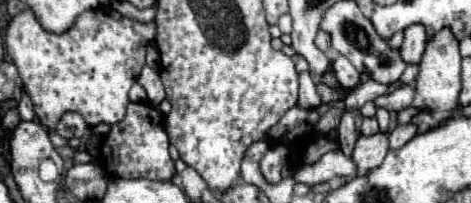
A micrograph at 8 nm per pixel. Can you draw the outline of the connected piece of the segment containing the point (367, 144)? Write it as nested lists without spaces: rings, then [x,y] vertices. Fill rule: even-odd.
[[[386,133],[376,135],[360,135],[354,145],[352,159],[358,165],[358,175],[366,175],[370,169],[378,167],[388,153],[388,137]]]

